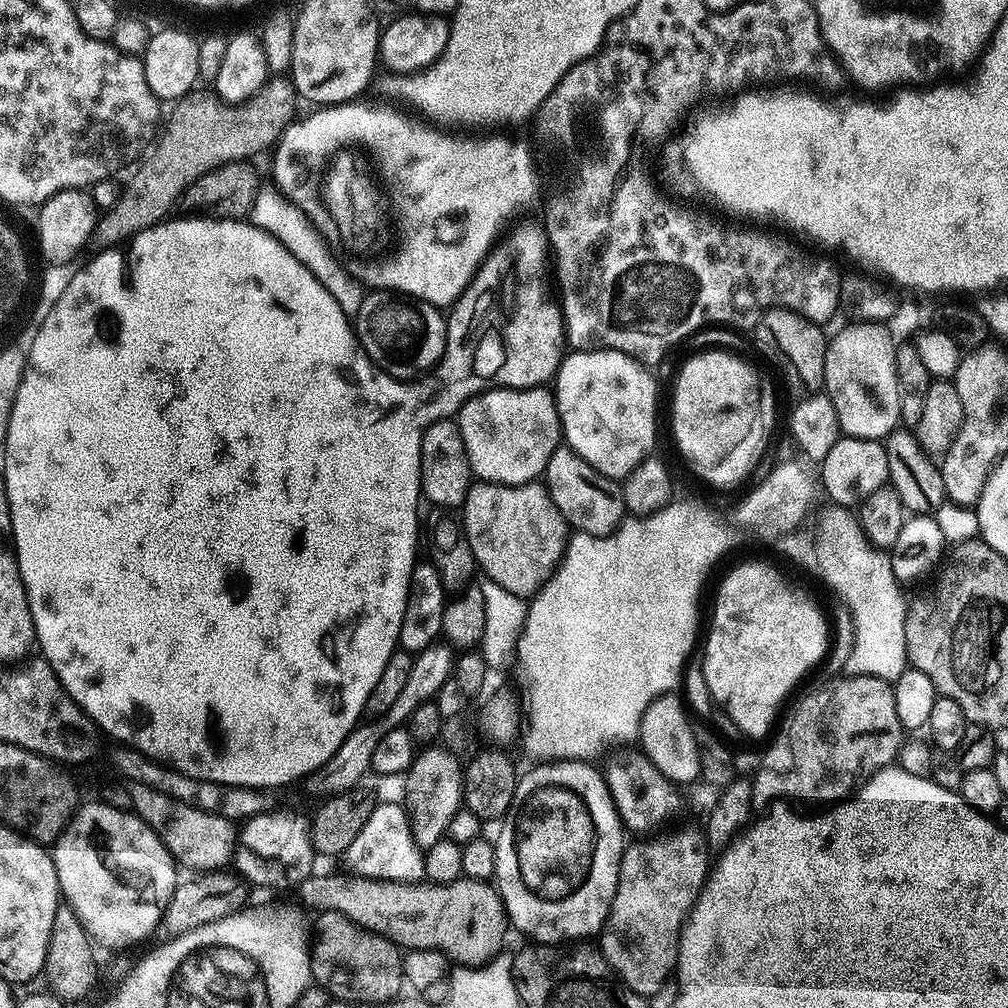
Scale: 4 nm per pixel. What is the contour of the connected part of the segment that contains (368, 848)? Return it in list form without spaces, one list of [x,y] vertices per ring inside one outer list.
[[[377,803],[376,809],[366,818],[366,826],[358,838],[350,842],[343,854],[343,863],[348,863],[349,873],[374,878],[375,880],[399,879],[404,884],[415,884],[425,879],[424,855],[412,838],[412,822],[403,803]]]

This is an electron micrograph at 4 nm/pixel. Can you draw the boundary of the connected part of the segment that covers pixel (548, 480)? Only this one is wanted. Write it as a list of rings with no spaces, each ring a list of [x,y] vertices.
[[[561,446],[550,454],[542,483],[548,489],[554,506],[568,523],[569,529],[585,532],[591,536],[608,536],[620,527],[626,516],[624,493],[621,485],[609,476],[603,476],[590,462],[586,462],[572,448]]]

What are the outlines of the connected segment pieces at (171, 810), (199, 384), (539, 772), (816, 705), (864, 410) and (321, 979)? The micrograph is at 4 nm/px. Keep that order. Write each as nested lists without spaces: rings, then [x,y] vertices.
[[[132,784],[133,806],[131,811],[140,817],[146,826],[150,826],[158,834],[168,853],[177,865],[193,868],[193,873],[214,872],[224,870],[233,863],[238,847],[238,828],[219,812],[203,812],[186,802],[178,802],[152,787]]]
[[[196,214],[189,215],[187,218],[189,220],[175,220],[175,218],[162,220],[132,237],[127,241],[125,248],[108,246],[100,250],[100,253],[81,272],[73,274],[72,281],[65,286],[64,293],[57,298],[56,305],[48,313],[43,314],[36,348],[30,351],[32,364],[29,367],[32,372],[24,372],[22,382],[18,386],[18,394],[14,398],[8,433],[2,442],[2,448],[4,448],[2,478],[6,482],[6,494],[10,502],[10,518],[12,519],[10,535],[16,543],[16,548],[14,547],[16,565],[20,567],[20,577],[30,602],[30,614],[36,623],[38,648],[39,651],[44,651],[41,652],[43,659],[48,661],[54,674],[70,694],[72,701],[96,723],[101,733],[109,732],[121,745],[136,748],[151,760],[167,764],[169,768],[186,774],[191,780],[209,780],[221,786],[265,790],[264,788],[276,788],[279,784],[292,784],[303,776],[311,777],[328,763],[328,760],[342,746],[343,740],[361,723],[368,706],[370,690],[374,690],[378,678],[382,678],[382,670],[386,670],[386,662],[390,662],[390,658],[398,651],[402,614],[406,614],[406,598],[410,590],[410,574],[412,567],[418,563],[416,527],[419,526],[420,520],[416,517],[416,511],[419,510],[420,504],[422,505],[420,491],[422,434],[434,422],[453,419],[459,413],[461,406],[470,398],[477,396],[479,392],[487,392],[490,388],[535,388],[547,385],[560,369],[562,359],[560,344],[562,348],[566,340],[566,329],[562,308],[554,295],[554,284],[550,279],[548,234],[539,223],[520,224],[509,236],[504,234],[496,240],[491,251],[480,263],[480,269],[466,286],[466,290],[456,299],[455,304],[451,305],[446,316],[448,340],[444,343],[442,358],[434,369],[435,374],[428,374],[423,378],[413,379],[411,382],[396,380],[389,372],[383,372],[365,354],[360,341],[356,338],[353,321],[344,313],[342,306],[334,302],[332,295],[317,294],[315,296],[310,289],[304,288],[306,273],[302,262],[298,262],[298,258],[289,256],[287,252],[277,247],[272,236],[266,234],[266,230],[262,230],[247,219],[217,220],[201,218]]]
[[[554,760],[540,762],[537,768],[532,768],[528,773],[521,775],[516,782],[514,798],[510,802],[509,810],[499,821],[500,833],[494,836],[496,846],[496,875],[494,887],[500,893],[504,903],[504,912],[508,915],[508,923],[513,929],[525,932],[529,941],[537,944],[563,945],[565,942],[580,942],[584,936],[595,937],[603,928],[610,906],[614,902],[614,894],[618,886],[618,874],[620,873],[620,860],[624,857],[626,839],[624,840],[625,825],[621,823],[620,816],[616,813],[616,807],[612,801],[610,790],[606,786],[604,777],[599,767],[591,768],[591,763],[582,760]]]
[[[844,674],[841,677],[841,680],[832,680],[814,689],[809,696],[802,697],[793,706],[792,713],[783,717],[785,720],[784,725],[783,720],[779,725],[780,733],[778,728],[771,737],[772,745],[765,750],[756,777],[752,776],[750,780],[753,809],[763,809],[784,796],[797,796],[800,800],[843,801],[849,794],[855,793],[864,781],[880,769],[889,767],[899,757],[900,745],[906,739],[906,729],[898,722],[892,684],[873,676]]]
[[[848,322],[835,337],[829,339],[826,350],[826,374],[823,391],[838,414],[841,433],[854,438],[883,441],[890,433],[897,431],[900,424],[900,387],[896,373],[897,341],[887,332],[883,323]]]
[[[340,912],[319,913],[315,917],[314,928],[320,933],[317,936],[315,933],[312,944],[312,978],[332,998],[384,1006],[401,995],[400,987],[404,988],[406,981],[402,952],[396,945],[370,930],[358,927]]]

